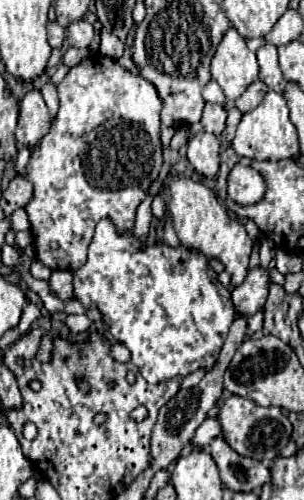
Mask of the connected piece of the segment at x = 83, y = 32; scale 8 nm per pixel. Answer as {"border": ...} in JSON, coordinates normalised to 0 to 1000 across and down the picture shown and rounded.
{"border":[[[286,40],[240,44],[240,48],[220,56],[220,84],[227,84],[234,92],[247,92],[247,96],[293,96],[306,72],[313,72],[306,48],[293,48]]]}

